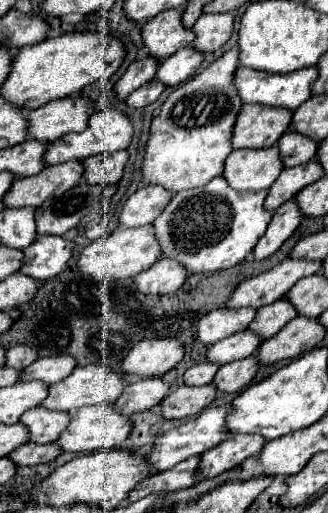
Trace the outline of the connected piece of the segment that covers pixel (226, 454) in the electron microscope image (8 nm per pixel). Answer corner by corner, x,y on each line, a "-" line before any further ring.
254,434
232,436
232,438
222,440
218,446
202,454
202,460
196,472
198,474
196,482
210,480
214,476
220,476
222,472
236,468
242,460
262,452
262,448
264,448
262,436
254,436

